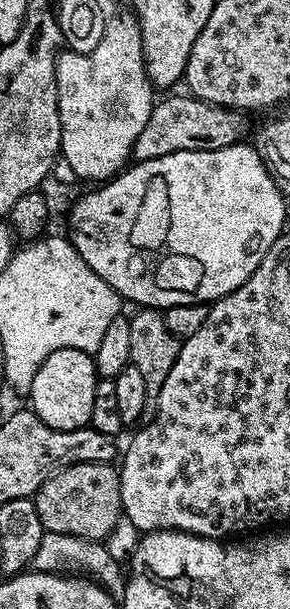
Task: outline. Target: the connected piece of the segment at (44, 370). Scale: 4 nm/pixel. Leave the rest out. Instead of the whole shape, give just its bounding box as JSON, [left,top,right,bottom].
[29,350,97,430]

